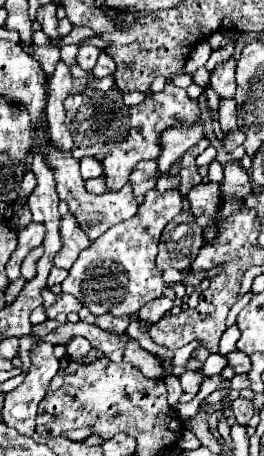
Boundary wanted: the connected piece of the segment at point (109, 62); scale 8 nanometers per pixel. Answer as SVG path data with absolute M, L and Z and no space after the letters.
M101 51L99 59L97 59L97 65L93 67L93 75L101 79L101 77L107 77L111 73L115 73L115 61L105 51Z

